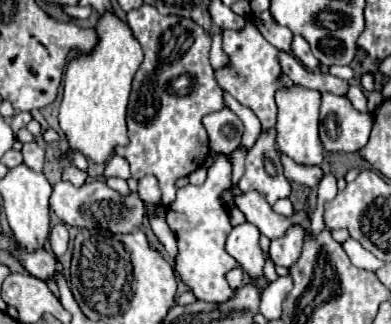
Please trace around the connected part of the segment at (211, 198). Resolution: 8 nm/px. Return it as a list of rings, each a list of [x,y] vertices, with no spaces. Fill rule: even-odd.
[[[217,154],[207,166],[207,180],[203,186],[185,186],[177,190],[175,202],[167,208],[167,224],[177,240],[175,272],[191,288],[195,298],[205,302],[229,300],[235,292],[229,288],[225,274],[239,268],[239,262],[225,252],[225,240],[231,232],[229,212],[223,202],[223,192],[231,188],[231,162],[225,154]]]

